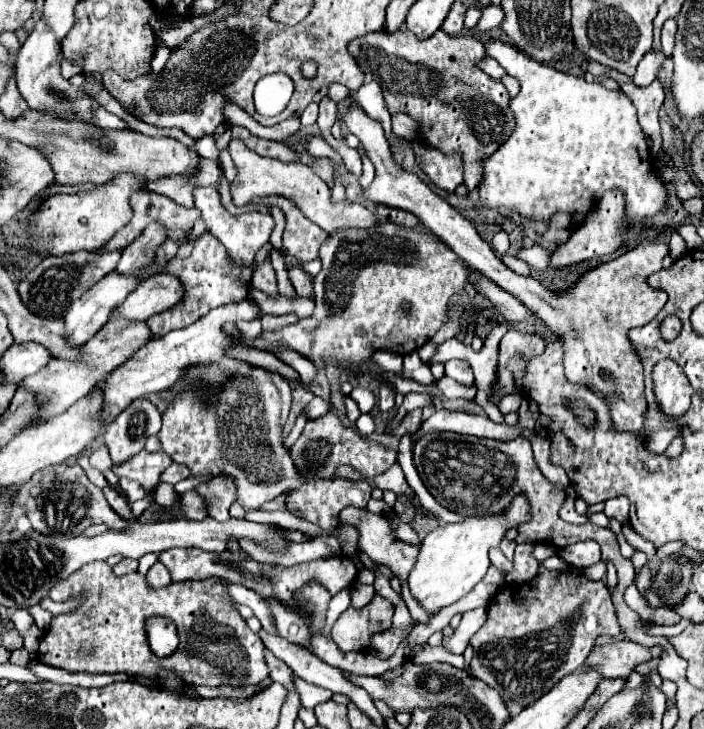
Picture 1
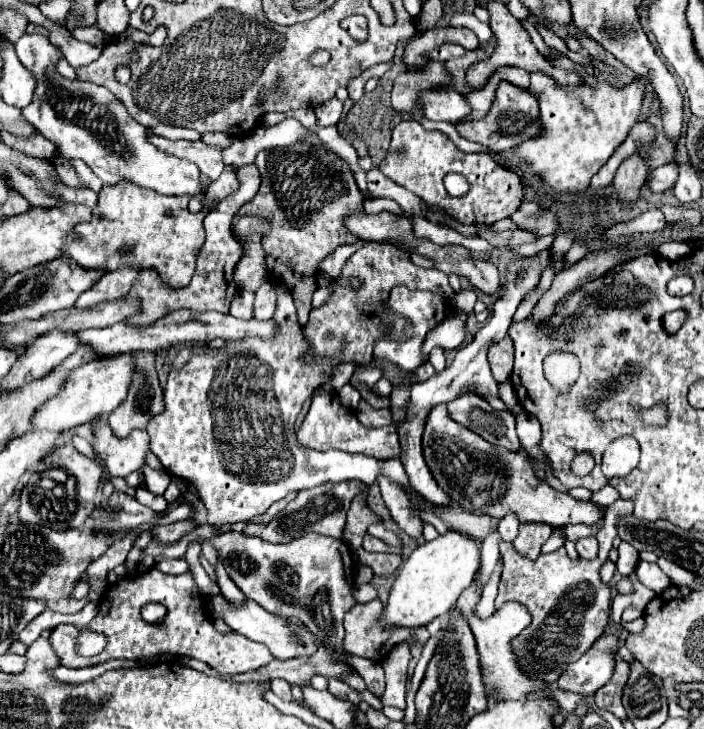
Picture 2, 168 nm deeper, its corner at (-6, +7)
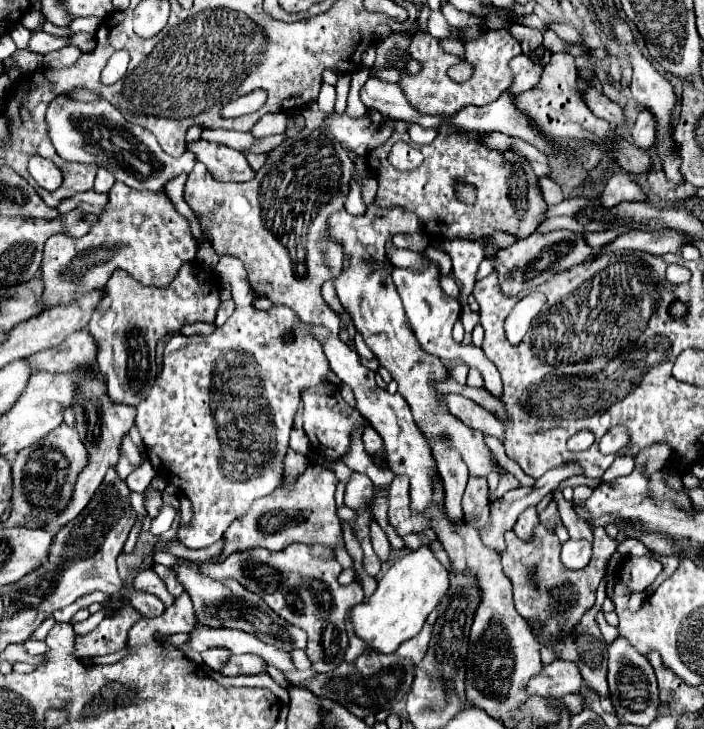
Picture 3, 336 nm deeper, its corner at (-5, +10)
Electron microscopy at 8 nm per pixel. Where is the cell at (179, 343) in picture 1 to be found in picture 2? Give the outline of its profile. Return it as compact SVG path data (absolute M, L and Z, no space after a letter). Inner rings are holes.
M119 354L103 358L81 368L75 368L65 384L65 388L47 400L33 416L33 430L71 430L75 426L87 424L99 416L107 416L113 408L127 400L127 392L135 372L135 358L129 354Z

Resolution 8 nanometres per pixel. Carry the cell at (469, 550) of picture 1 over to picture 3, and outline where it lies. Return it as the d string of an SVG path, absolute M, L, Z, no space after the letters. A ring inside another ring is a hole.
M420 547L418 551L410 551L400 557L382 579L376 583L376 591L368 601L352 607L352 627L356 637L360 637L366 645L366 653L394 653L404 641L416 637L426 621L426 617L440 603L442 595L448 589L448 571L434 557L430 547Z

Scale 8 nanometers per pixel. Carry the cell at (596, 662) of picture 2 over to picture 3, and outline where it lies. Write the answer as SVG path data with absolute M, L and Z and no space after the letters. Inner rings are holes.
M552 661L550 665L542 667L538 675L528 681L528 695L550 695L550 697L564 697L568 693L578 693L582 683L580 669L570 661Z

